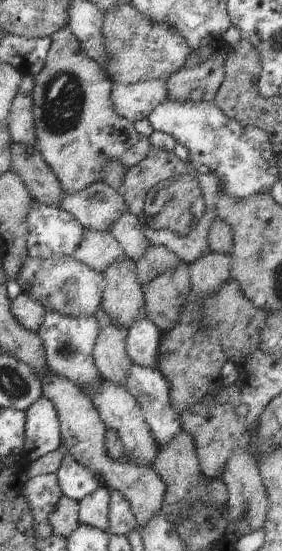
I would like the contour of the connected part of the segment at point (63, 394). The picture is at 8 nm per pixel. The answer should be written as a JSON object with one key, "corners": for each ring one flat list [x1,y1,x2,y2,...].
{"corners":[[50,370,41,378,42,396,47,397,55,407,60,422,61,446,58,448,63,453,73,455,73,458,89,470,92,470,101,483,109,490,118,490,129,503,133,514,135,515,139,527,146,525,155,515,161,512,162,502,166,491,165,483,159,478,159,475,151,467,141,467,133,460,122,459,113,460,106,451,104,445,104,434,108,431,105,423,100,419,98,410,92,403,92,400,83,394,80,388,77,388,70,380,51,373]]}

